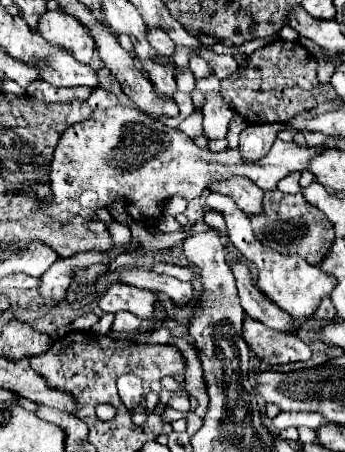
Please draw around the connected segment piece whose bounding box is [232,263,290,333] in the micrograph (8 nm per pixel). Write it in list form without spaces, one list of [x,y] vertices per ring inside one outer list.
[[[234,263],[232,265],[232,273],[236,277],[240,305],[244,307],[244,311],[252,319],[262,321],[264,325],[270,325],[270,329],[278,329],[282,333],[284,331],[290,333],[290,317],[286,317],[286,313],[282,313],[282,309],[278,309],[266,295],[262,295],[252,285],[250,267],[246,263]]]

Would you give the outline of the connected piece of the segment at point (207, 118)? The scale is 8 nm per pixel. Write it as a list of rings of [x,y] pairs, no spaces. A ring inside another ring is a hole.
[[[206,93],[206,105],[202,107],[202,115],[204,115],[204,135],[210,141],[226,139],[234,111],[222,101],[220,93]]]

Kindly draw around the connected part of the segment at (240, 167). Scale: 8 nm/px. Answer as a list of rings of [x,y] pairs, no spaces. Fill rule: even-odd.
[[[116,105],[110,109],[96,109],[90,119],[68,127],[60,137],[50,163],[52,195],[40,211],[54,221],[70,221],[76,215],[98,219],[96,213],[100,209],[120,199],[126,215],[150,229],[150,225],[158,225],[166,203],[176,195],[192,201],[202,195],[210,181],[232,175],[250,177],[260,189],[270,191],[292,171],[304,171],[310,157],[324,151],[326,147],[322,145],[302,147],[294,141],[286,143],[278,139],[262,161],[246,163],[236,149],[222,153],[198,149],[180,129],[154,121],[136,107]]]

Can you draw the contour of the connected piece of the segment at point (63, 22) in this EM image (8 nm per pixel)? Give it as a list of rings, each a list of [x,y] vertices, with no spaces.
[[[46,11],[38,21],[38,33],[60,47],[66,47],[82,63],[90,63],[96,43],[90,29],[82,25],[76,17],[60,11]]]

